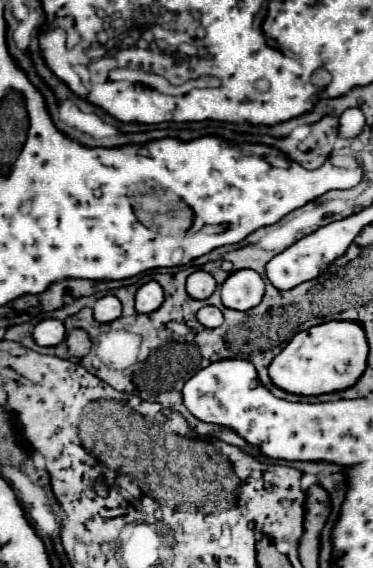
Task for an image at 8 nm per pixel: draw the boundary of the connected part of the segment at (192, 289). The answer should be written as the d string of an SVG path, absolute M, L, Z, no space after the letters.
M197 270L187 278L187 294L191 298L197 298L197 300L209 298L213 294L215 286L217 286L215 278L205 270Z

